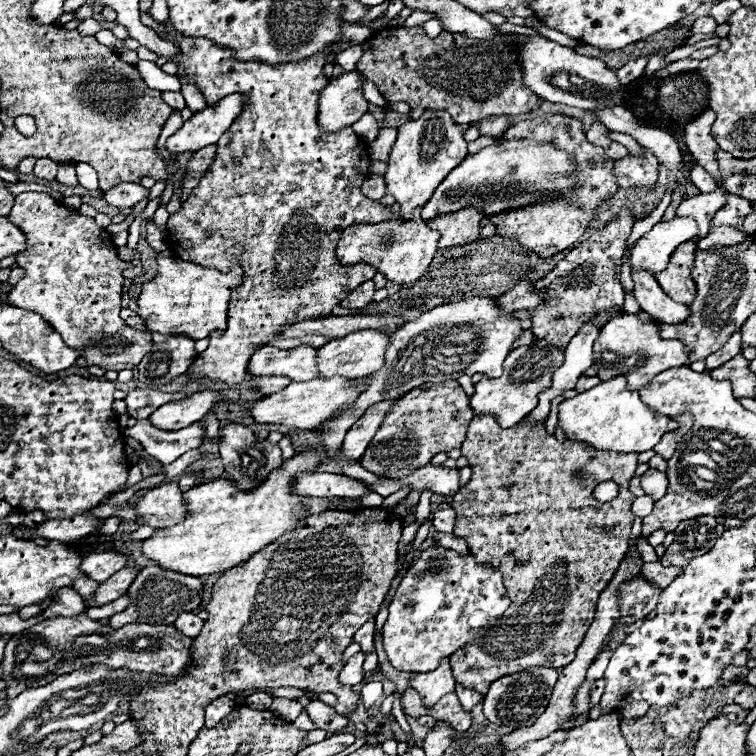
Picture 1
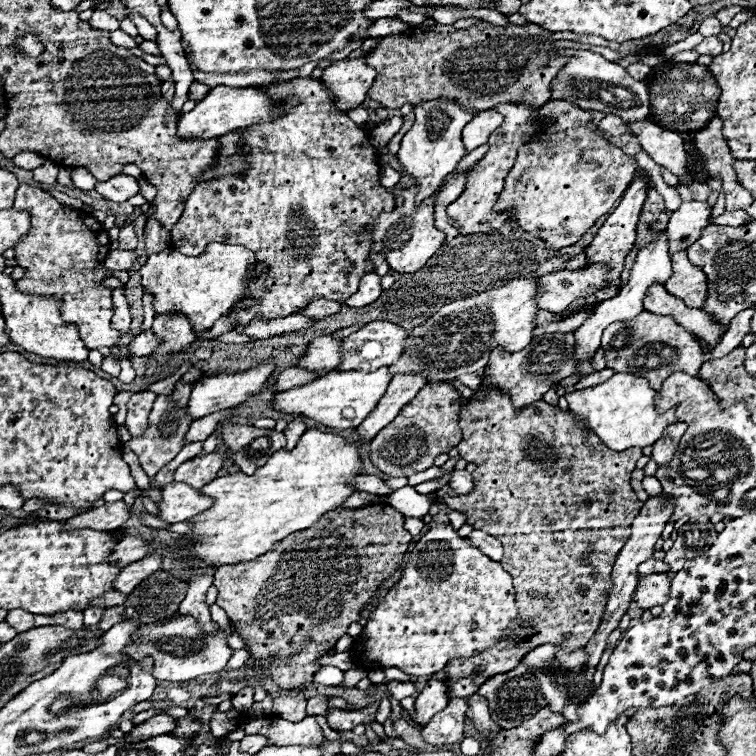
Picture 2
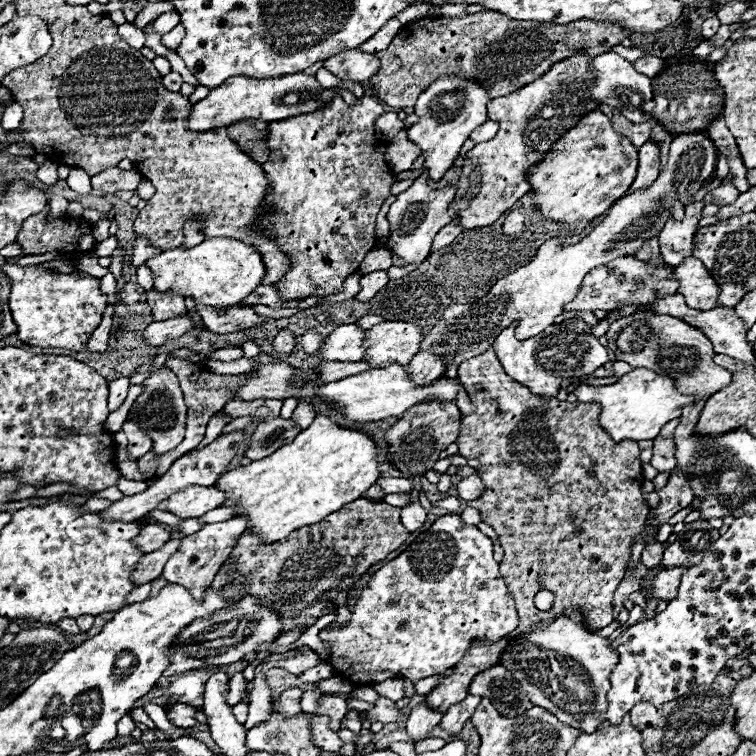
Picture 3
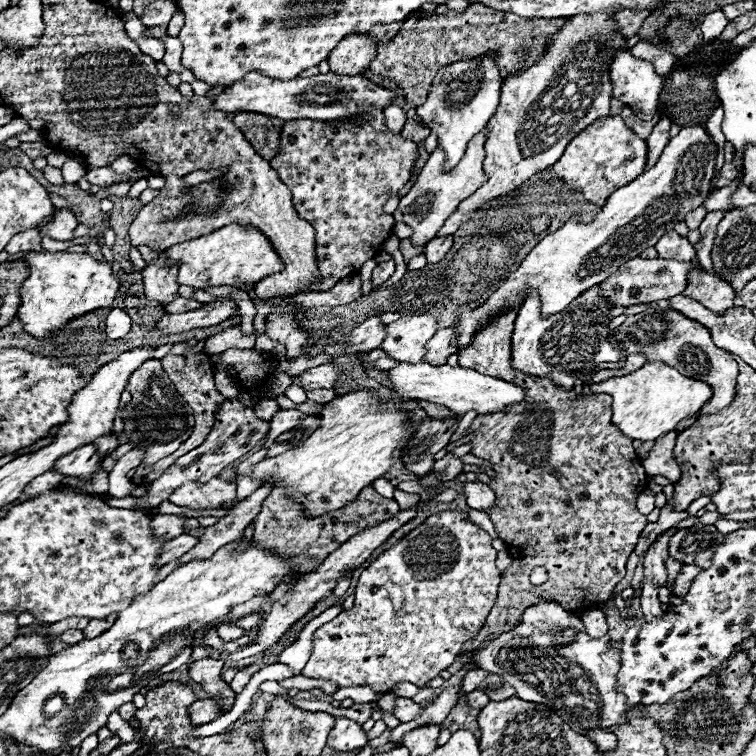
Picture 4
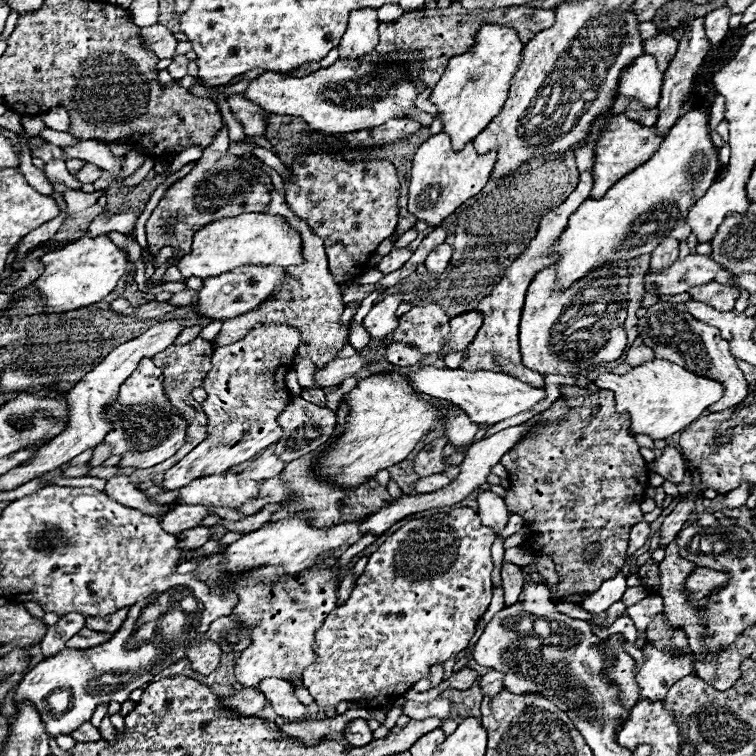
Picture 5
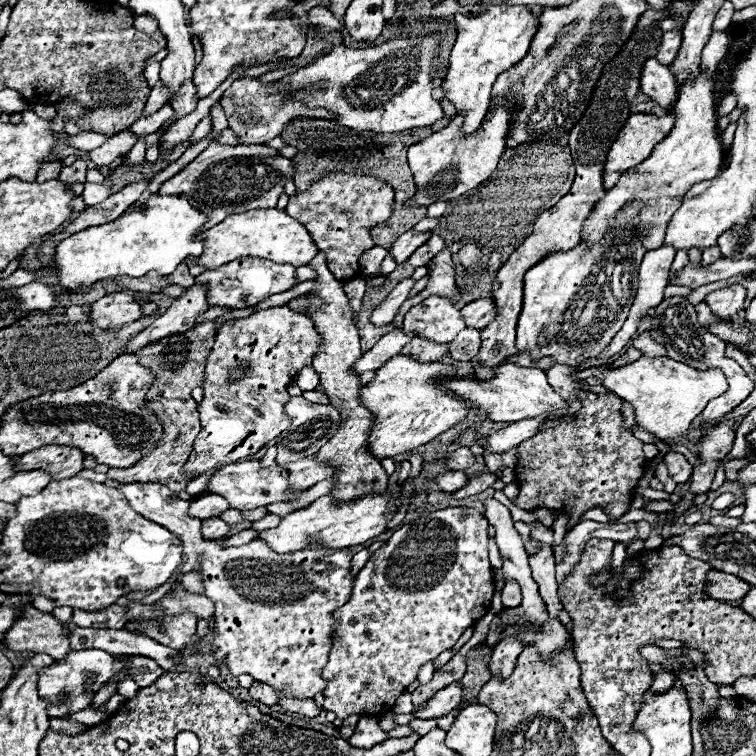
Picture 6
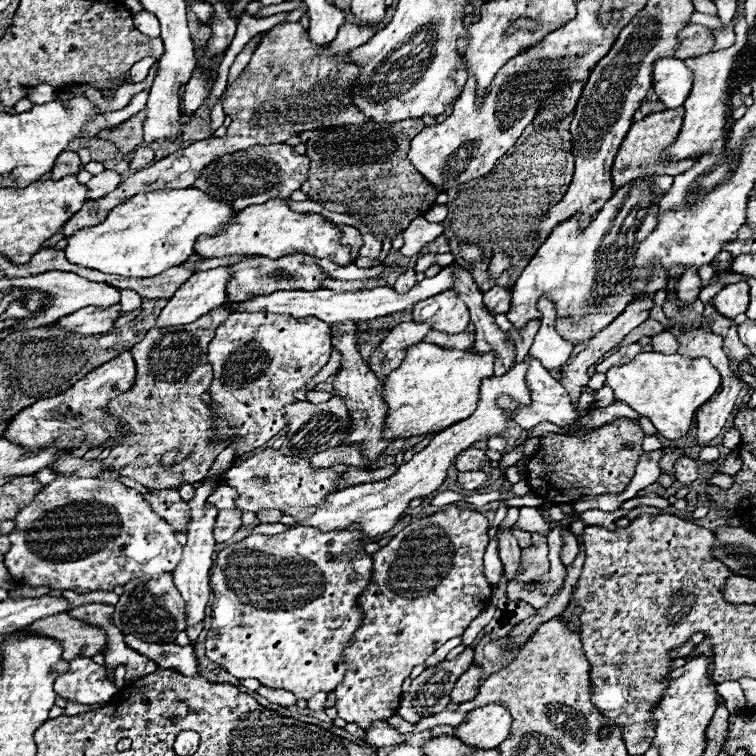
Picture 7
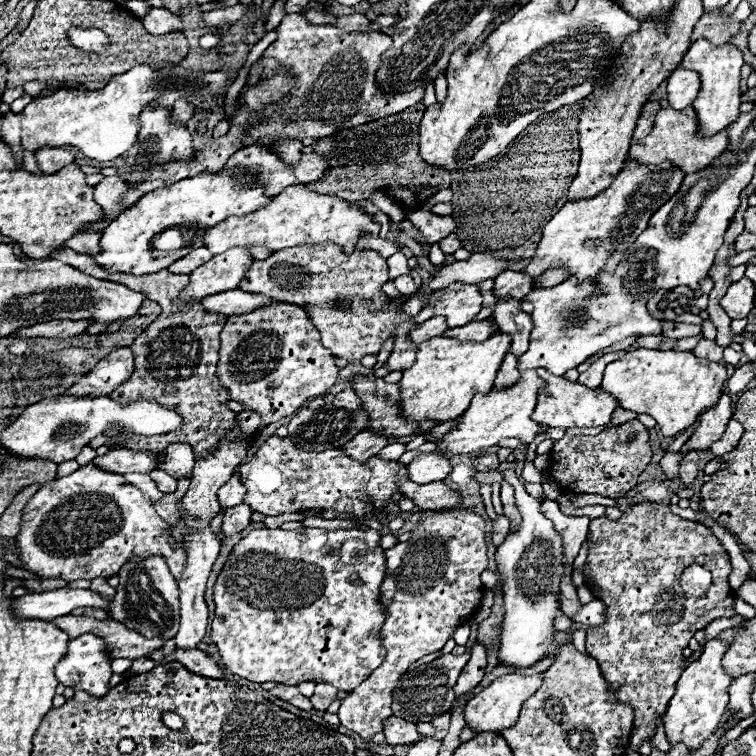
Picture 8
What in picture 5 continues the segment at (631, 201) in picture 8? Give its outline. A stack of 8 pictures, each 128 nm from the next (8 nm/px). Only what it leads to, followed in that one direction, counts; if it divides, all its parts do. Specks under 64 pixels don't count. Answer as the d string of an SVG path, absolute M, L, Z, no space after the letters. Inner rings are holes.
M628 262L606 264L606 266L598 268L596 272L590 272L590 276L586 276L584 280L578 280L574 284L574 288L568 288L564 292L556 292L554 266L544 268L532 280L528 294L526 294L524 310L522 310L522 320L520 320L522 364L540 374L574 376L574 374L580 374L582 370L586 370L588 366L618 360L626 348L626 332L624 332L622 324L626 320L628 306L620 304L626 300L628 300Z

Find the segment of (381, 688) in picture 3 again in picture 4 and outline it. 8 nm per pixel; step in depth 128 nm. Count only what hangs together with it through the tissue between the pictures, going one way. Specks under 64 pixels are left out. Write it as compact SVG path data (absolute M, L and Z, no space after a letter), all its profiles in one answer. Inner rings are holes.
M400 682L392 688L392 694L402 696L402 698L412 698L416 692L418 692L418 686L412 684L412 682Z

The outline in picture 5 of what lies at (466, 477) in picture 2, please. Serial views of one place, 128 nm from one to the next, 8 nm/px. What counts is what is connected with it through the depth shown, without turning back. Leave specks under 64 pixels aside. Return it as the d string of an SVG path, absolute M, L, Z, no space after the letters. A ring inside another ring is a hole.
M484 490L478 494L476 502L478 502L478 516L482 518L482 522L490 526L494 532L500 532L508 522L508 510L504 500L494 492Z

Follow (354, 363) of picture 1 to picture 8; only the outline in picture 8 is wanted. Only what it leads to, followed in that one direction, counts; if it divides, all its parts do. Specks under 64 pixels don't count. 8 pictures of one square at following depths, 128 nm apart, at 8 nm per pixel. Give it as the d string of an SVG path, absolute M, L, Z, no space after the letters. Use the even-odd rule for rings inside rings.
M454 282L442 292L432 292L428 296L428 304L434 306L434 316L446 318L448 328L458 328L476 318L482 310L482 296L476 284Z

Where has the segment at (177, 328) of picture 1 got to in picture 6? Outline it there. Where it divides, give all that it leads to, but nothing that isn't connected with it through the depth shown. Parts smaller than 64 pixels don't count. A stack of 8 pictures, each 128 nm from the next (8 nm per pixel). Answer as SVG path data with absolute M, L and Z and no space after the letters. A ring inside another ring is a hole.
M256 208L256 210L242 212L242 214L232 214L224 222L220 222L212 228L204 230L202 234L198 234L196 240L204 242L204 252L198 258L186 260L186 264L188 266L198 264L198 266L204 266L206 270L220 268L232 260L246 258L246 256L272 260L276 264L306 266L318 252L314 240L310 238L310 232L278 208L268 208L268 210Z

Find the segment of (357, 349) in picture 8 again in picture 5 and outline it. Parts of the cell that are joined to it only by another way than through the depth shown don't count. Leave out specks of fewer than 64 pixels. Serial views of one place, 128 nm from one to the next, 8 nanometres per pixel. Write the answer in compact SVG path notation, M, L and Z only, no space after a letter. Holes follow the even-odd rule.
M240 266L232 272L226 272L224 276L208 278L202 288L202 296L198 300L198 316L204 318L216 318L216 320L228 320L236 318L240 314L246 314L248 310L256 308L262 300L266 300L272 290L284 282L284 268L276 266Z

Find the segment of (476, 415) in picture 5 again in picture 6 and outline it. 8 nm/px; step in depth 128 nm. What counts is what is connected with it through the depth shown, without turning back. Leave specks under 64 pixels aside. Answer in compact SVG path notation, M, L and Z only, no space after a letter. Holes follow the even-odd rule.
M502 364L494 368L490 380L478 380L474 376L456 376L440 382L454 396L470 402L476 408L476 414L490 422L516 422L522 418L534 418L546 412L556 412L566 408L560 394L556 394L546 382L546 374L540 368L522 368L518 364Z

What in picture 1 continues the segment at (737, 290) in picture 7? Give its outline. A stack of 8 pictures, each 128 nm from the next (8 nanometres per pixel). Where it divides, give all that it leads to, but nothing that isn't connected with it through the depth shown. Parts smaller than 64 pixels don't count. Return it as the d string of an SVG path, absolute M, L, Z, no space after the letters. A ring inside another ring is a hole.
M684 242L676 252L672 252L670 262L664 272L656 272L656 280L662 286L662 290L680 304L690 304L692 296L696 296L696 284L690 276L694 266L694 242Z

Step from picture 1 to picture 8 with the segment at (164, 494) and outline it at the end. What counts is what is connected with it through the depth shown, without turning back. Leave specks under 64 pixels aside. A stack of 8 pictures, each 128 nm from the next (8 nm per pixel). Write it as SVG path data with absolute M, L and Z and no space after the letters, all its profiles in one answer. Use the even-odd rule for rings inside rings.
M268 438L258 452L238 468L240 482L246 486L244 504L248 504L254 512L264 516L278 516L284 512L300 512L308 508L316 508L322 512L324 508L332 508L336 512L346 512L356 518L372 512L372 508L382 508L388 504L390 496L398 490L400 494L412 498L420 510L450 510L456 502L460 502L458 492L450 490L444 482L432 484L412 484L406 478L406 466L398 462L380 460L378 456L368 462L356 462L348 458L342 450L324 450L324 452L304 452L294 448L290 438ZM368 492L372 504L360 504L352 500L350 494Z

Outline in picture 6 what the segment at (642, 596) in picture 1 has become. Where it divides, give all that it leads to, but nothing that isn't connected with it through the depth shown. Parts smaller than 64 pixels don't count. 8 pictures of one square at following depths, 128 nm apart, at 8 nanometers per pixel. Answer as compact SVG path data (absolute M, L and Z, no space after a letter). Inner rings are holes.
M708 572L706 576L706 582L710 586L716 586L716 600L742 600L748 592L750 592L750 584L732 576L732 574L726 574L726 572Z

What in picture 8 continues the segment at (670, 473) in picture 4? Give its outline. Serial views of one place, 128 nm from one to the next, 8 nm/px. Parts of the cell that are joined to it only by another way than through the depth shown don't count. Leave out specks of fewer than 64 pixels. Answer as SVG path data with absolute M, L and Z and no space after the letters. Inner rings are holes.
M692 450L688 452L682 460L680 460L680 472L678 472L678 478L684 482L684 484L690 484L694 482L696 474L698 474L698 452Z

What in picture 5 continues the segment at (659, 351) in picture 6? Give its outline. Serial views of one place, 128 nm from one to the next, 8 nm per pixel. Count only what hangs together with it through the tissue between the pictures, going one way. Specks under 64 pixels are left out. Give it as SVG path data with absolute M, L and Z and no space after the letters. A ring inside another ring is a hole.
M636 338L636 340L632 342L632 346L628 348L628 352L626 352L626 360L624 360L624 362L626 362L628 366L636 368L638 364L644 364L644 362L648 362L648 360L654 360L654 352L652 352L652 348L644 346L642 340Z

